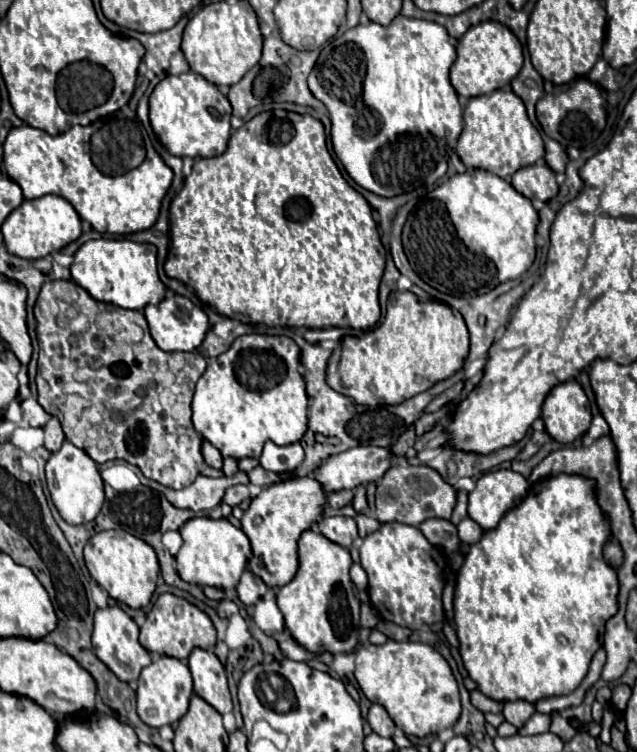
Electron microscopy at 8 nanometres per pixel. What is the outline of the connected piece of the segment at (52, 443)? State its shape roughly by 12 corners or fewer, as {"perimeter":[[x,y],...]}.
{"perimeter":[[56,417],[44,427],[44,447],[54,453],[64,443]]}

